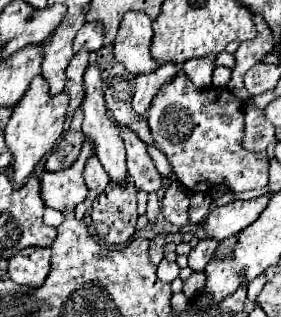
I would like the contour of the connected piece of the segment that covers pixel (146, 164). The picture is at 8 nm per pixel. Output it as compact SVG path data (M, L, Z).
M118 125L118 131L120 131L120 137L124 141L124 149L126 149L126 161L128 161L128 175L132 177L134 185L146 193L150 191L158 191L160 185L162 185L162 177L160 173L156 171L152 159L148 157L146 153L146 147L144 147L144 141L134 135L132 129L128 127L122 127Z

